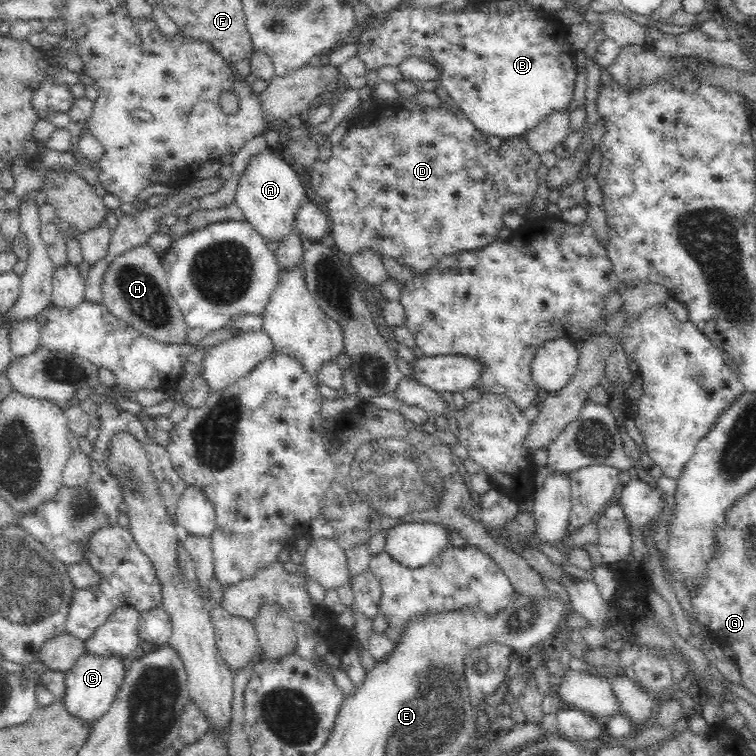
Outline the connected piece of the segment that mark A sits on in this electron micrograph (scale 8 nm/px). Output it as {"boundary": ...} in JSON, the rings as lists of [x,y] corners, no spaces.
{"boundary":[[[268,149],[260,154],[252,155],[245,171],[240,175],[237,193],[235,194],[235,201],[240,205],[245,220],[265,241],[274,240],[280,242],[280,240],[288,237],[294,227],[296,214],[300,206],[307,200],[302,189],[300,176],[282,157],[280,149]]]}

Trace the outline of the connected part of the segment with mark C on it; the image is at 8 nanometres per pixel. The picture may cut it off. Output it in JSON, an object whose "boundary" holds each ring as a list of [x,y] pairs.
{"boundary":[[[86,651],[77,661],[74,666],[68,672],[64,673],[66,679],[66,696],[64,696],[64,703],[66,703],[66,707],[68,707],[68,711],[70,713],[74,713],[76,715],[80,715],[85,722],[88,720],[98,720],[98,718],[102,717],[116,698],[118,694],[120,686],[122,686],[122,682],[124,682],[124,678],[126,676],[126,666],[124,666],[124,662],[127,662],[127,658],[122,657],[122,655],[102,655],[96,653],[90,653],[90,651]]]}

